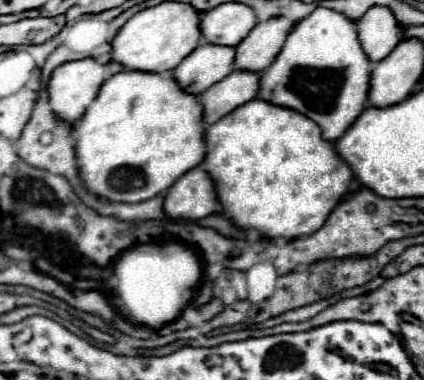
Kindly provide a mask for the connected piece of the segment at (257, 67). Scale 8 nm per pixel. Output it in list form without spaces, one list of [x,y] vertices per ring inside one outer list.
[[[258,24],[236,46],[236,68],[262,72],[278,56],[292,26],[284,24]]]

